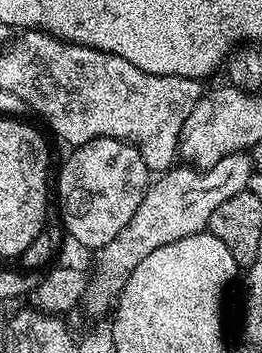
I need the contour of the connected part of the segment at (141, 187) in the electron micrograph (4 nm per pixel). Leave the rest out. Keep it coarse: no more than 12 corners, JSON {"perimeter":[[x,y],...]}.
{"perimeter":[[99,136],[54,184],[60,220],[99,250],[142,206],[138,149]]}

